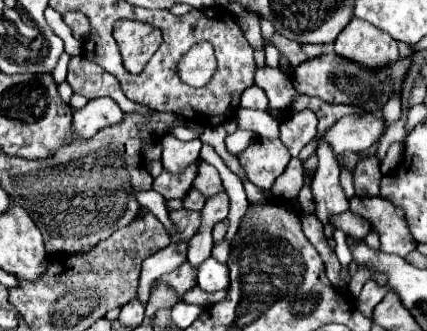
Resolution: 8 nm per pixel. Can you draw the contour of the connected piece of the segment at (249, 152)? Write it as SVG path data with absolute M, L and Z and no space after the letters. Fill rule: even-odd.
M253 138L251 146L239 154L241 164L245 166L247 178L259 186L267 188L273 186L275 178L283 174L291 156L287 146L279 138Z

